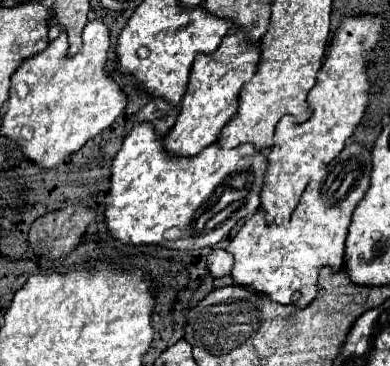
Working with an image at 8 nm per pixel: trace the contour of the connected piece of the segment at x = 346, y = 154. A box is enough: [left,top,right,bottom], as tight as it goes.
[227,144,371,304]

